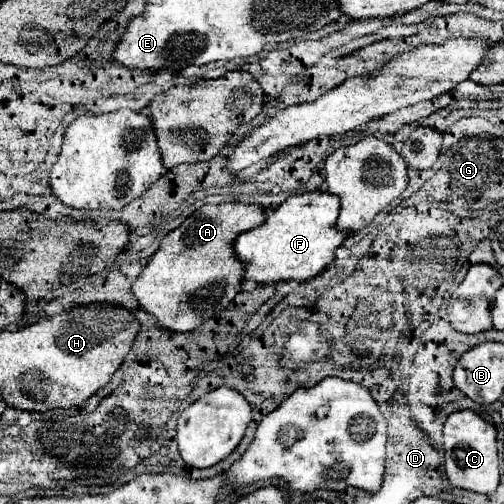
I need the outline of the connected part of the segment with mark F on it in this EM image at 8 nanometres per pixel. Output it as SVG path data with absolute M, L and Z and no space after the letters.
M308 191L302 195L292 195L268 213L266 221L242 233L234 241L238 259L244 263L244 281L256 283L278 283L278 281L306 281L318 275L332 259L334 249L346 239L346 231L336 229L336 217L340 209L340 199L324 191Z

